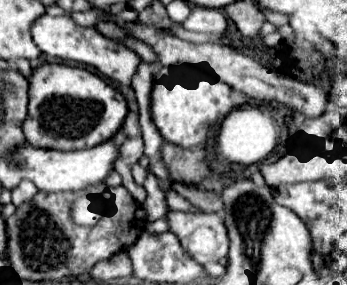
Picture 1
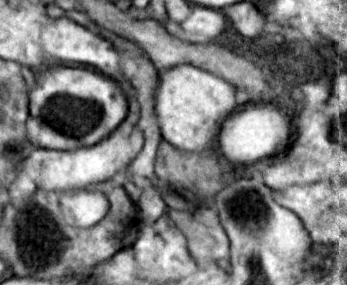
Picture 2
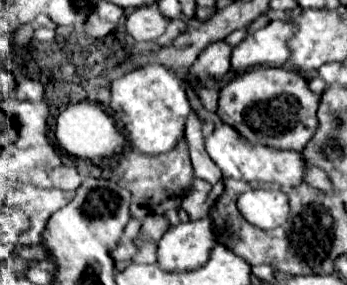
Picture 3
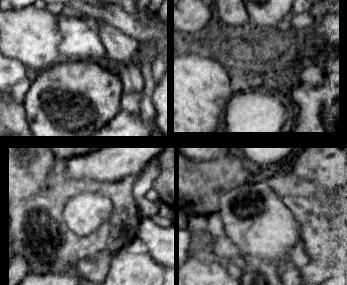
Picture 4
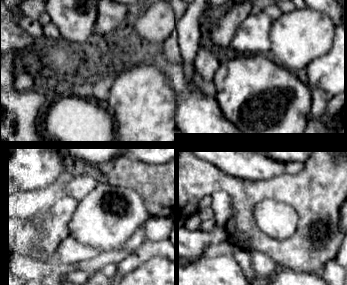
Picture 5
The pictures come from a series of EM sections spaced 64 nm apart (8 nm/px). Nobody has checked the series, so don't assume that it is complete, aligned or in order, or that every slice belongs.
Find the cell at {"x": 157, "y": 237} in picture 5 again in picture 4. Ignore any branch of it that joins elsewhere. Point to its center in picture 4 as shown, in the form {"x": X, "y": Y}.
{"x": 196, "y": 224}

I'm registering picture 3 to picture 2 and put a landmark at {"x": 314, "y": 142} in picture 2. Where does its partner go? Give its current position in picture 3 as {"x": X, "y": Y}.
{"x": 32, "y": 142}

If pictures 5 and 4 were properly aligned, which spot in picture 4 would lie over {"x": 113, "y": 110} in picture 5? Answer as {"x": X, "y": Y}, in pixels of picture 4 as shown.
{"x": 226, "y": 101}

